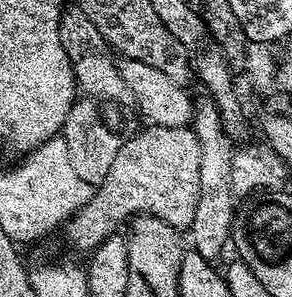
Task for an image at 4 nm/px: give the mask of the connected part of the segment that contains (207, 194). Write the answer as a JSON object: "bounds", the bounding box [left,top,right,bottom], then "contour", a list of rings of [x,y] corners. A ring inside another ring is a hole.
{"bounds":[191,97,235,261],"contour":[[[208,97],[193,99],[193,131],[199,137],[201,146],[201,168],[199,169],[199,205],[195,205],[195,217],[191,234],[193,234],[192,250],[199,252],[204,259],[217,261],[221,250],[227,247],[231,239],[235,218],[235,196],[231,185],[231,161],[235,144],[232,143],[230,132],[226,131],[219,109],[215,101]]]}

